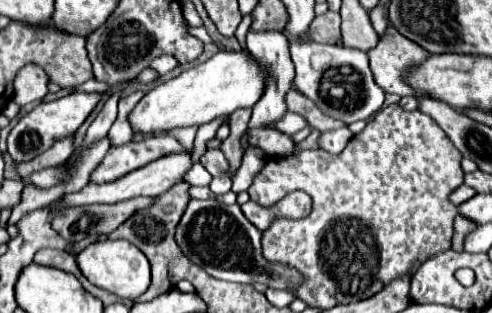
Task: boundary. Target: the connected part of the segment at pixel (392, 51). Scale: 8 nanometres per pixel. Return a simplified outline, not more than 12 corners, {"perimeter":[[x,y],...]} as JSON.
{"perimeter":[[388,28],[368,56],[374,80],[398,96],[418,96],[404,82],[426,50]]}

